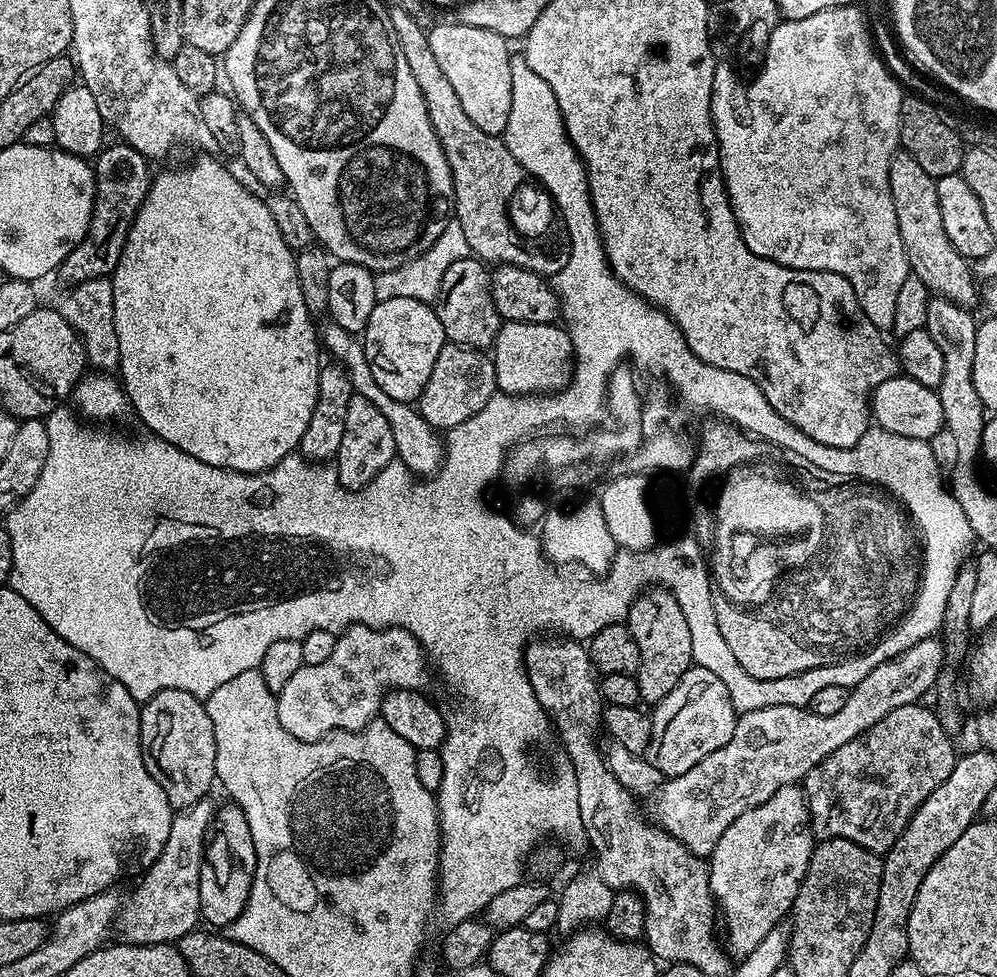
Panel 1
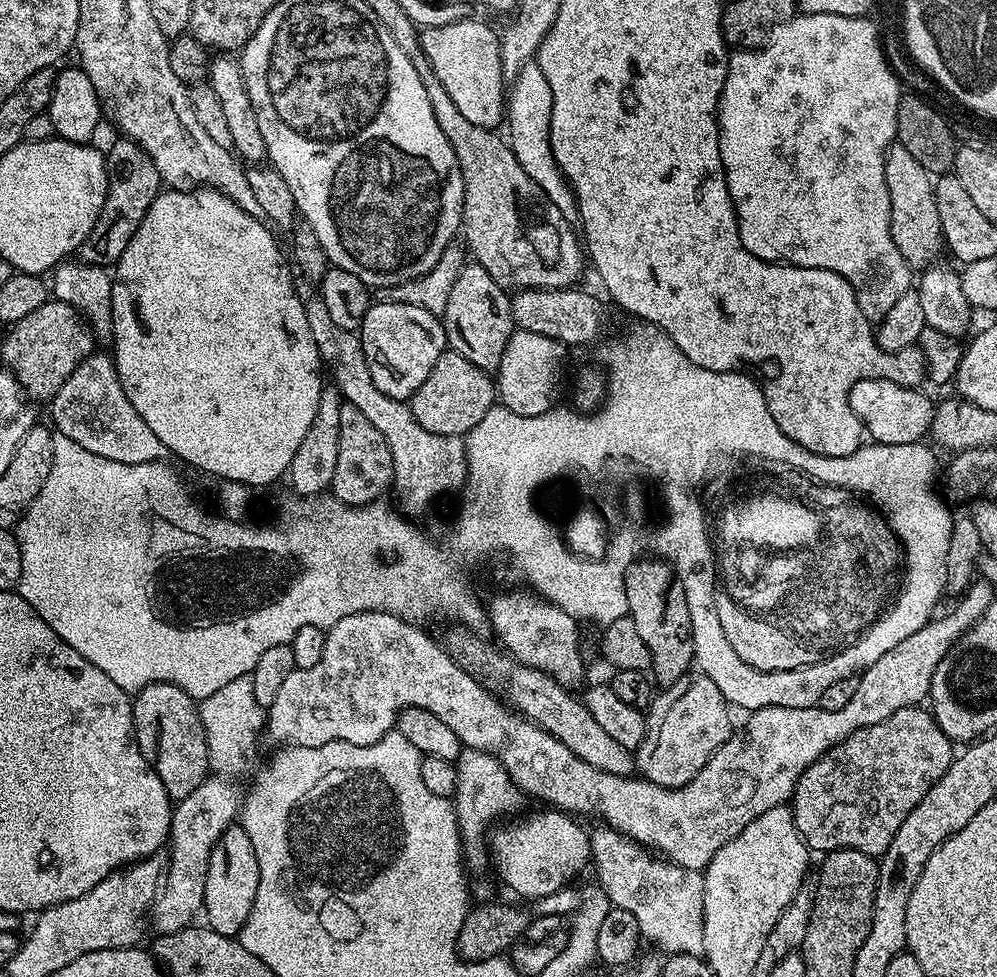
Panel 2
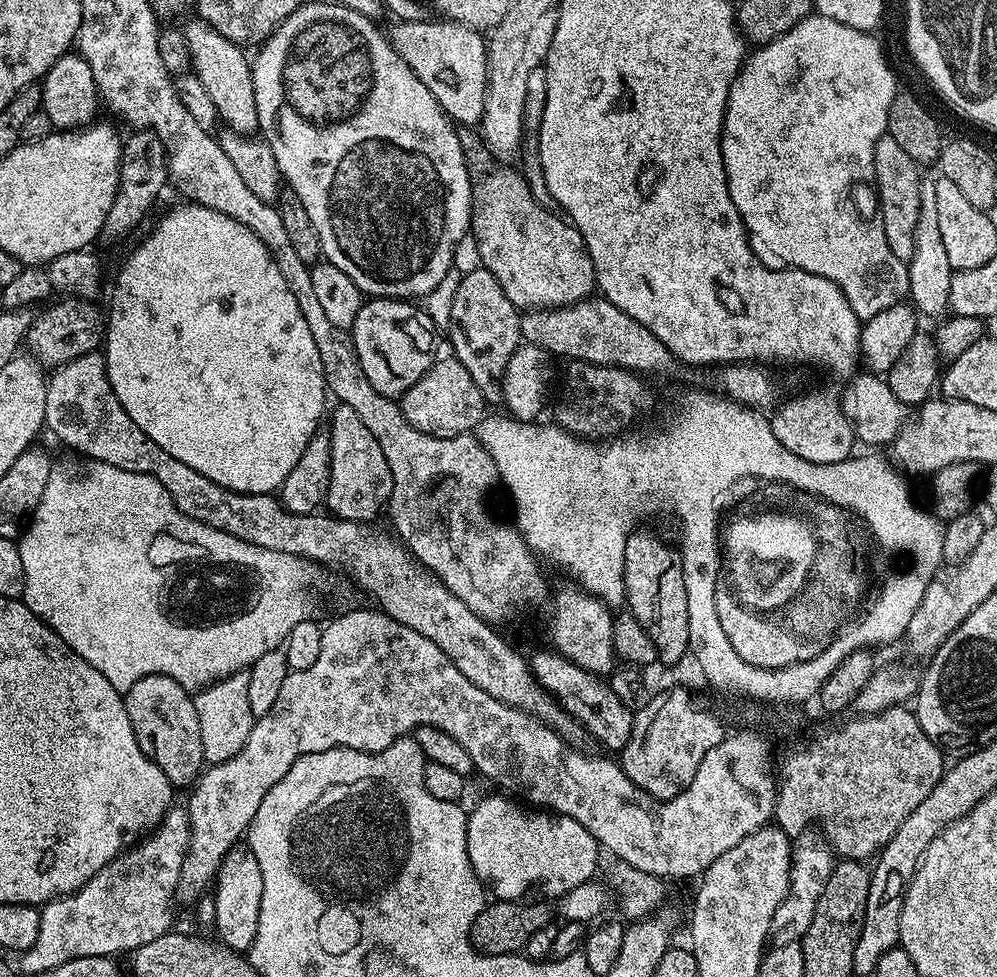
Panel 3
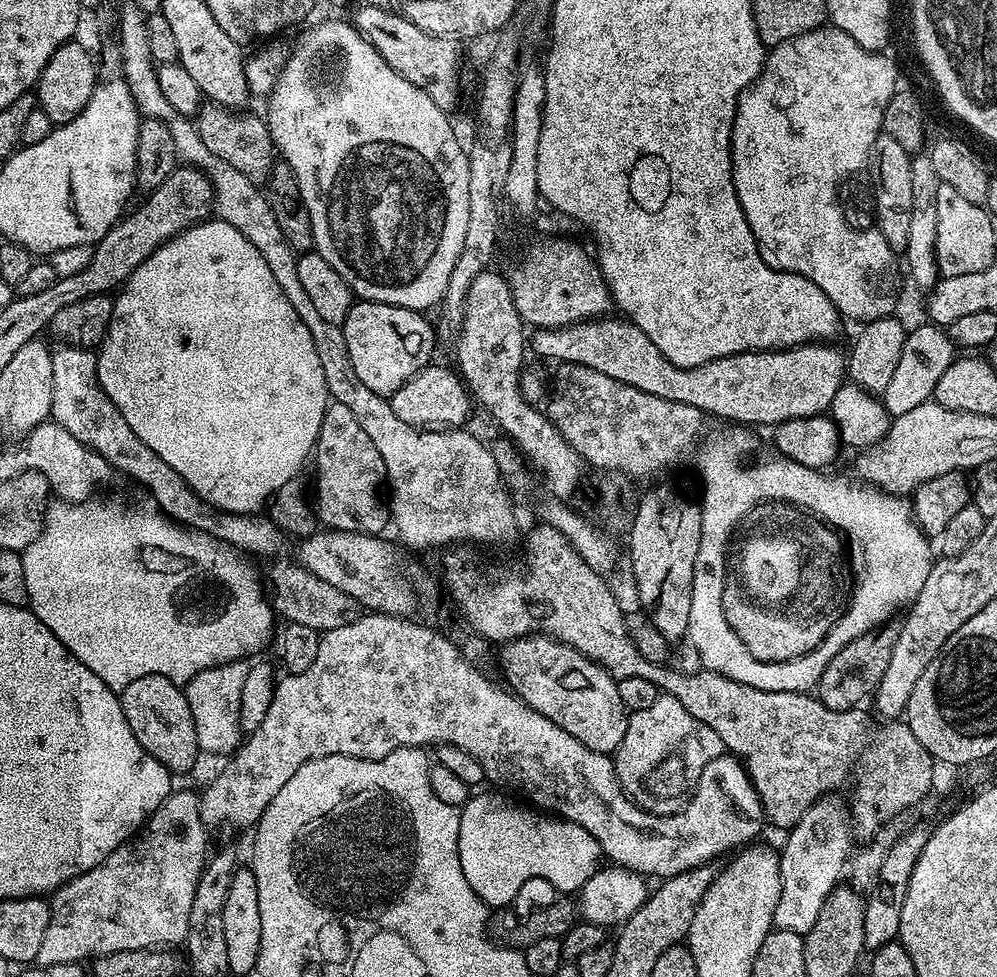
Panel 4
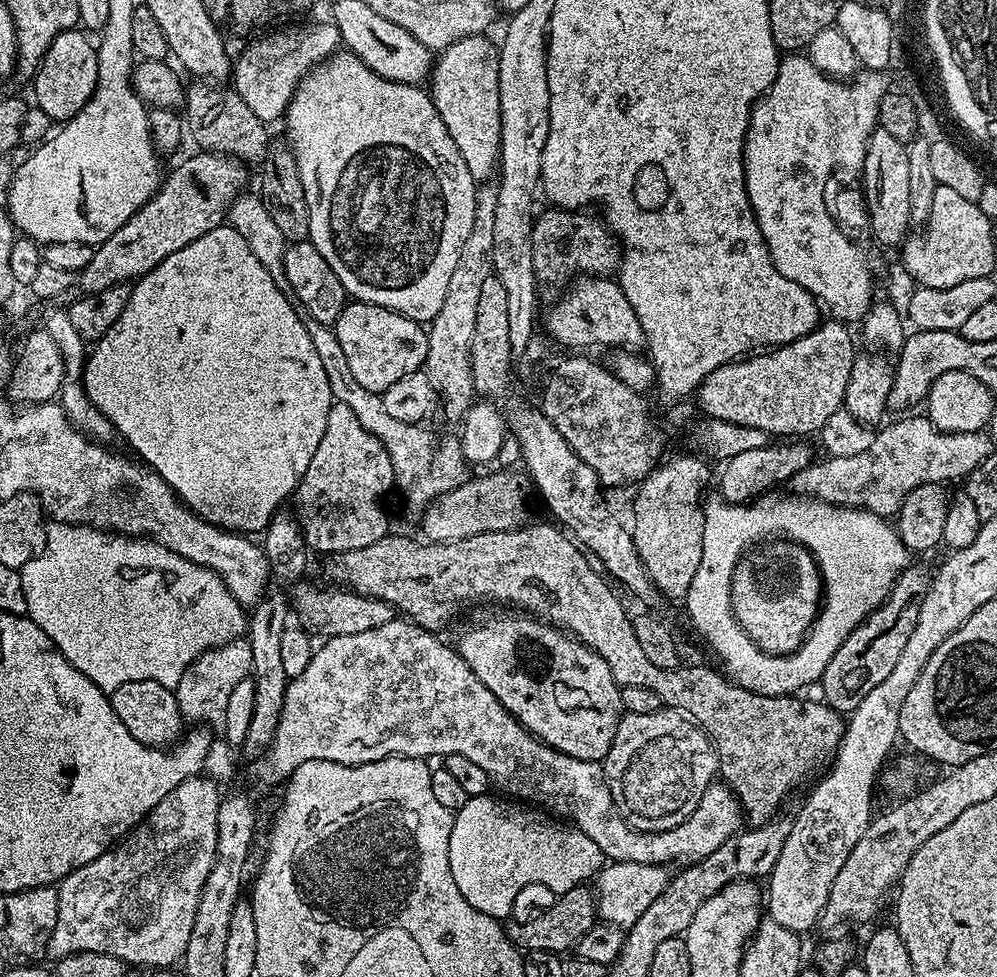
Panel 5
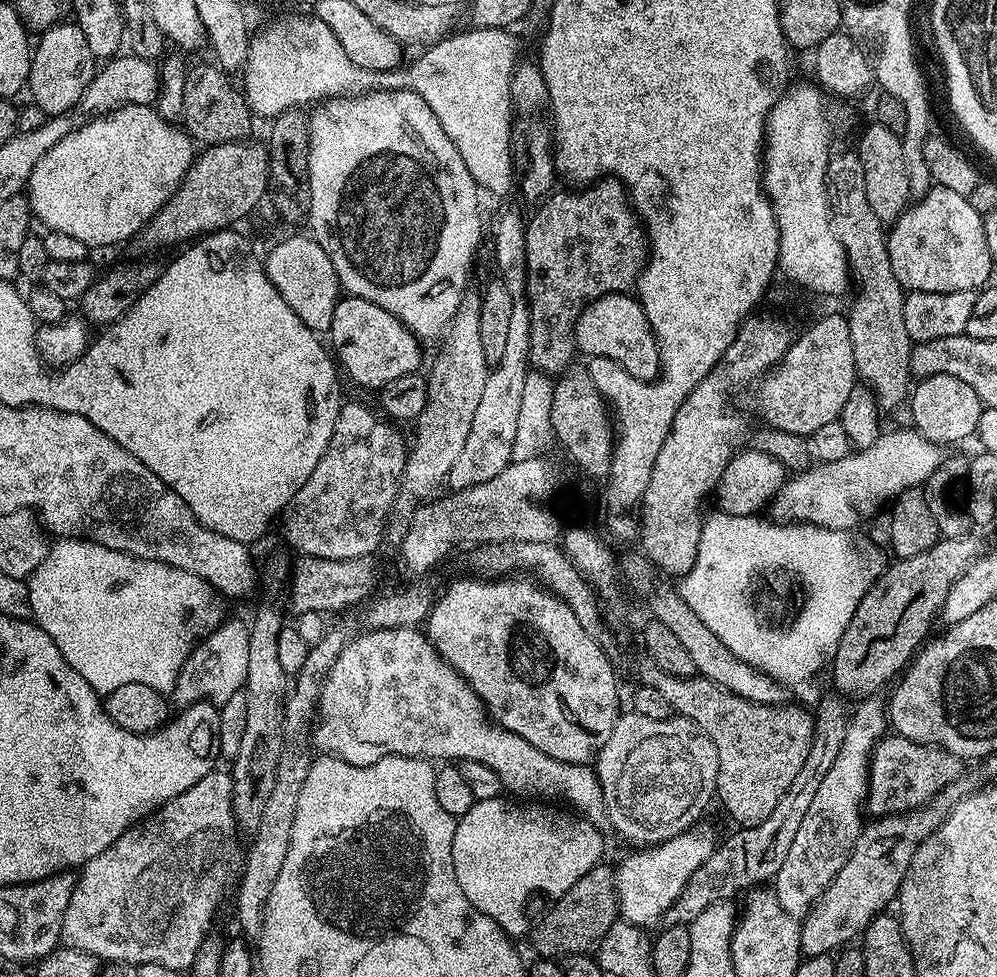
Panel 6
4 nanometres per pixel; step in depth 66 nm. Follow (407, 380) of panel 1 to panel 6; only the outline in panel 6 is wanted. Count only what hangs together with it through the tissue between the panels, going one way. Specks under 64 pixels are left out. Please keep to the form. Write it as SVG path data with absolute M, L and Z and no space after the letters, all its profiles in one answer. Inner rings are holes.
M345 295L334 306L334 322L330 339L332 339L331 351L334 353L343 375L345 377L348 375L354 383L361 384L364 388L382 389L390 382L394 382L394 378L413 375L419 369L416 367L420 364L421 341L397 316L390 314L390 310L382 310L382 306L361 296Z

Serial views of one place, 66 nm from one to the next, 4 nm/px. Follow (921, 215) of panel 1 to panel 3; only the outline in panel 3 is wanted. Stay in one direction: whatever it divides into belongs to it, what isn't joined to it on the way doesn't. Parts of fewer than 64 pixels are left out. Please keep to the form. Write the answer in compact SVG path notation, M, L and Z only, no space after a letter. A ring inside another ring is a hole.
M885 134L878 142L878 146L874 148L872 171L874 181L876 180L876 196L880 199L879 227L883 228L886 234L886 242L890 242L890 250L894 250L894 255L907 262L912 258L914 233L918 226L918 190L920 189L920 177L922 175L921 165L916 164L914 158L910 158L910 154L906 154L906 150L902 150L902 146L898 146L898 142L894 142L894 138Z

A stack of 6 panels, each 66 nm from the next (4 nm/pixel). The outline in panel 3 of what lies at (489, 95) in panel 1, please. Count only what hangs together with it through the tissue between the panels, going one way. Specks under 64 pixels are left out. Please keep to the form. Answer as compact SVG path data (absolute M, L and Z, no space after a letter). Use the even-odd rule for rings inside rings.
M443 18L401 20L393 23L390 39L392 49L403 58L406 66L434 94L449 120L460 126L479 125L484 113L488 89L488 46L477 29Z

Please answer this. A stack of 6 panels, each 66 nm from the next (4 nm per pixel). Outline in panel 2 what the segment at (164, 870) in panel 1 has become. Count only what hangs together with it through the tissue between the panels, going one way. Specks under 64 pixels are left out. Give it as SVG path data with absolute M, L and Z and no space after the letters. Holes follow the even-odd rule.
M216 774L204 780L202 786L194 790L194 794L186 794L186 798L175 801L170 843L166 848L166 875L150 909L150 924L157 928L157 933L177 932L187 928L195 921L192 920L195 916L201 915L210 854L223 838L224 831L237 823L242 812L242 788L240 792L236 783L235 779Z

